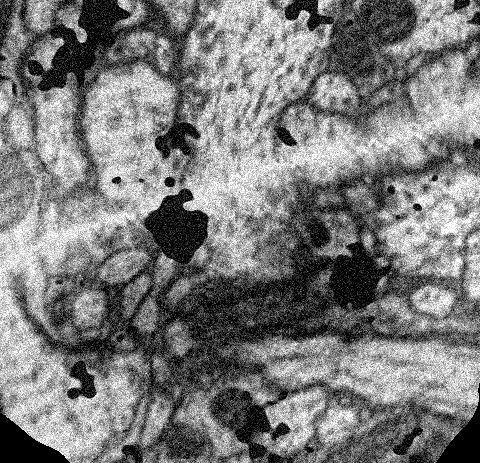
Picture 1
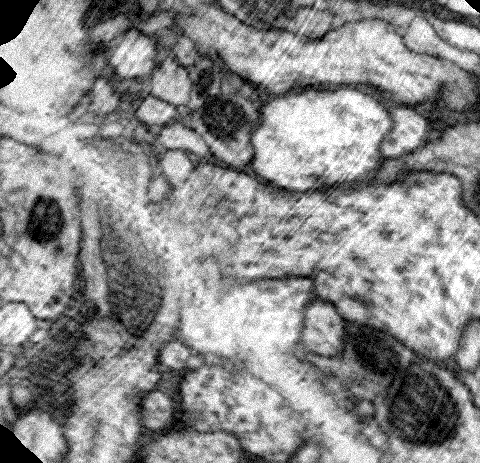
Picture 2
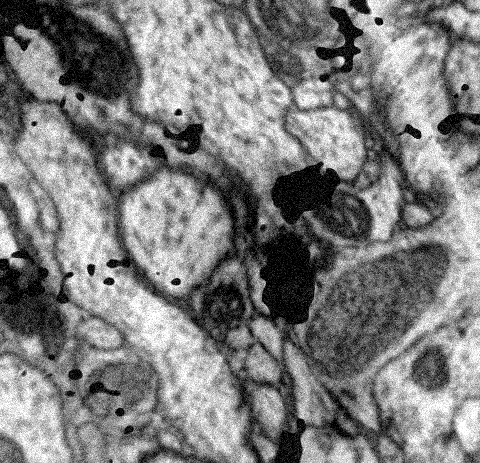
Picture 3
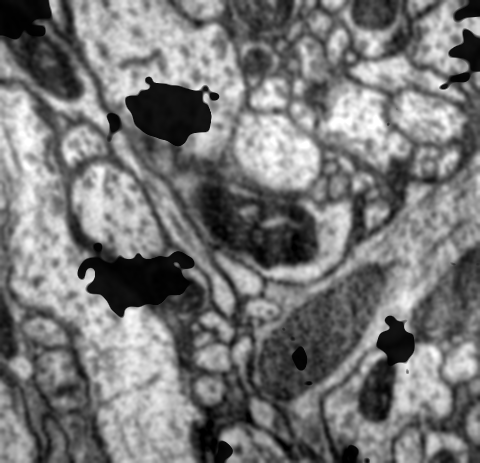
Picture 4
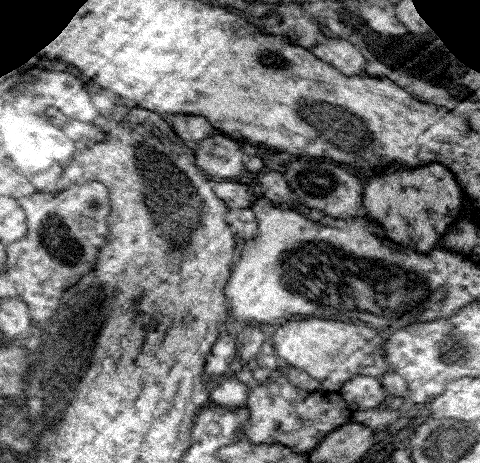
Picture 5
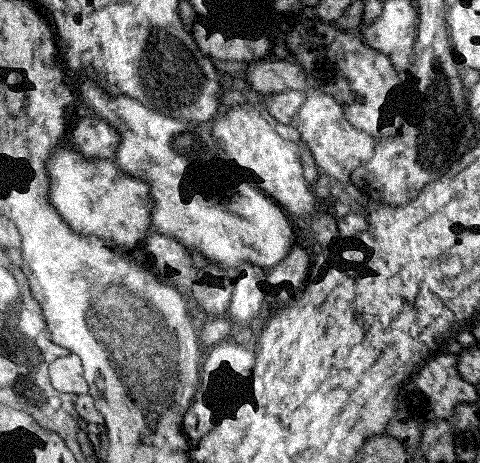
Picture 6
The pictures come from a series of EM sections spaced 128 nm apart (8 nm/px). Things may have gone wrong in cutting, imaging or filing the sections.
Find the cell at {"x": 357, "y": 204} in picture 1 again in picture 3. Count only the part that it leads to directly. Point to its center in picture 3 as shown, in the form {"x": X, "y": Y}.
{"x": 372, "y": 171}

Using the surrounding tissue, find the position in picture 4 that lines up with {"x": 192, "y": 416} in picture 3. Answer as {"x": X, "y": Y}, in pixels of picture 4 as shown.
{"x": 122, "y": 420}

